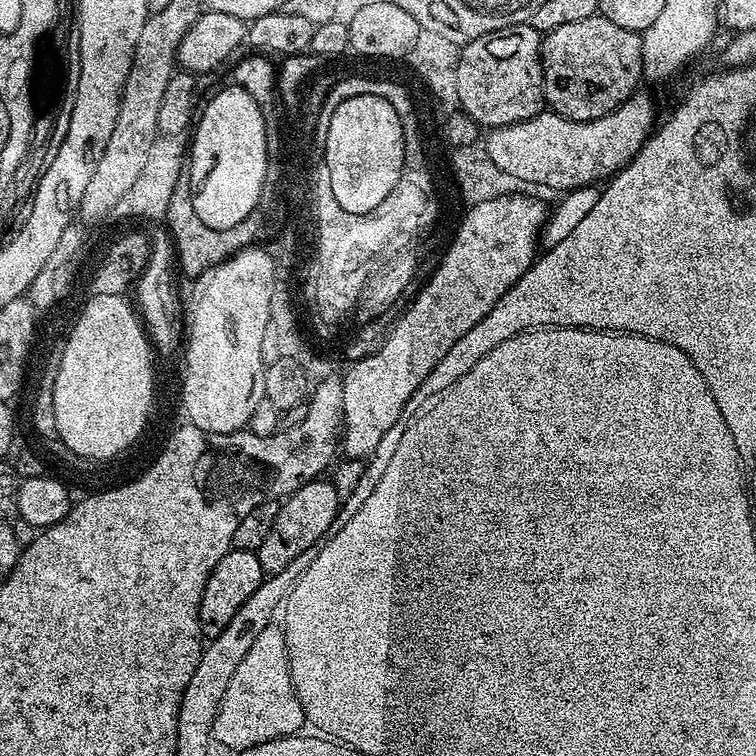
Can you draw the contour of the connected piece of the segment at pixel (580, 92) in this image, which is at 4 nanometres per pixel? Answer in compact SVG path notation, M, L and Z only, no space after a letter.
M595 15L558 26L540 42L547 107L567 120L597 120L626 103L642 84L644 55L641 33L622 30L605 16Z

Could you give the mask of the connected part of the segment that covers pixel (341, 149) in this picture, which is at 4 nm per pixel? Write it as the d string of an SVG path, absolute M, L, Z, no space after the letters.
M367 90L361 91L358 97L348 97L342 106L334 110L325 138L325 166L329 172L331 189L334 198L344 210L351 214L366 215L394 189L394 184L402 174L403 168L403 130L399 124L398 114L388 101L382 97L372 96Z

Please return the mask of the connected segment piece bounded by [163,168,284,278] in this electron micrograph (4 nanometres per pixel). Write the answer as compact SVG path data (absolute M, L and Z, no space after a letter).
M185 168L178 174L174 190L171 191L170 201L167 202L167 210L163 214L166 230L169 239L173 244L177 263L190 278L195 278L221 261L228 259L235 252L243 248L251 247L253 244L260 244L270 240L281 228L284 219L284 202L280 197L278 186L264 186L260 191L259 202L254 210L250 212L235 226L227 227L226 230L214 230L206 226L195 213L190 190L190 174Z

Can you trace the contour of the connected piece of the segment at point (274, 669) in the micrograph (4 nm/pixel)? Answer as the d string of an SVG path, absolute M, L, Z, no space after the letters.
M273 622L254 638L246 658L234 670L214 718L212 740L229 746L249 748L264 741L281 740L299 733L306 717L292 686L289 670L286 634L279 623Z

